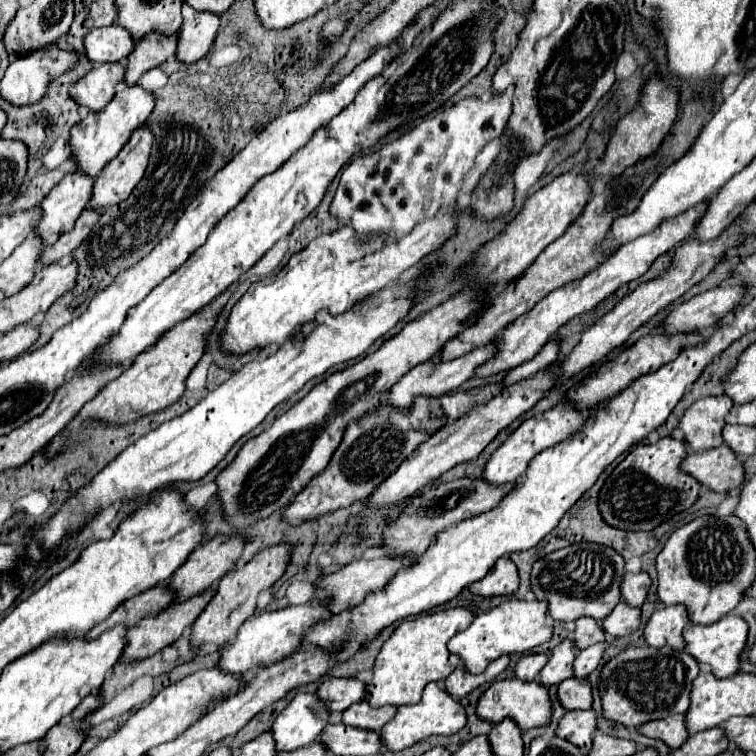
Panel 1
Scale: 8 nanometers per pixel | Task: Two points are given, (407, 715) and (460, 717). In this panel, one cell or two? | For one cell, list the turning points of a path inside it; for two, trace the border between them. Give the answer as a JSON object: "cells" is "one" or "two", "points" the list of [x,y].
{"cells":"one","points":[[420,710],[458,719]]}

